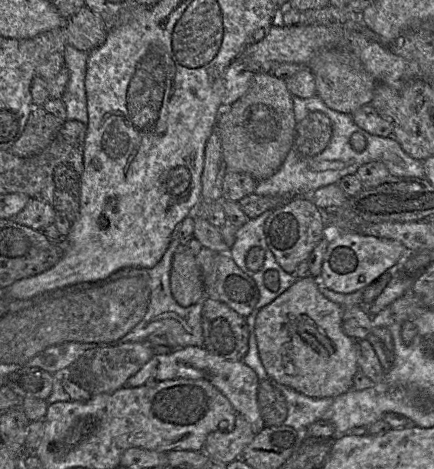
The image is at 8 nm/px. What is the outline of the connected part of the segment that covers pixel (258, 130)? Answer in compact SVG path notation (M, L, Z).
M255 73L247 92L230 107L223 108L215 124L226 172L244 172L256 181L271 177L294 144L296 126L293 96L286 81L272 73Z

